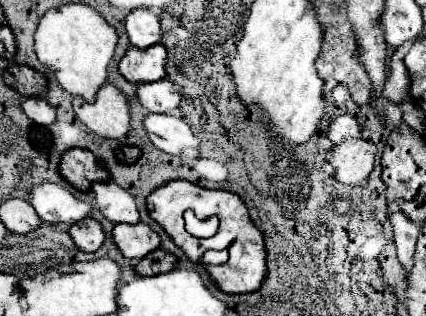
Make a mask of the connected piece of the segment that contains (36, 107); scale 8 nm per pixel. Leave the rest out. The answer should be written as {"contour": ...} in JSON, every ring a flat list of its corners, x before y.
{"contour":[[29,97,29,99,25,99,25,103,21,107,23,107,25,115,29,119,33,119,37,125,47,127,47,125,55,123,55,119,57,119,55,107,49,101,45,101,43,97]]}

